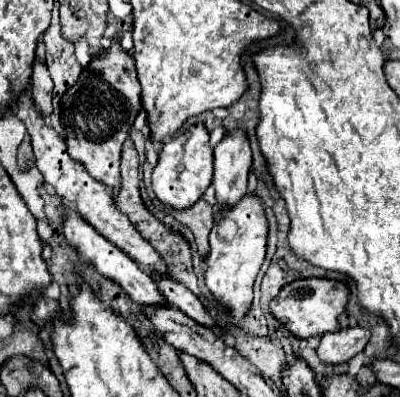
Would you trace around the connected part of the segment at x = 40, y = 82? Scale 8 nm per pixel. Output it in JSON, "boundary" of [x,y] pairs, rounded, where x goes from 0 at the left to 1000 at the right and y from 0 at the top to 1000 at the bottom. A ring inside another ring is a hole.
{"boundary":[[[93,146],[88,171],[78,186],[78,242],[88,252],[88,267],[108,292],[128,287],[128,247],[133,247],[133,202],[123,191],[118,166]]]}

